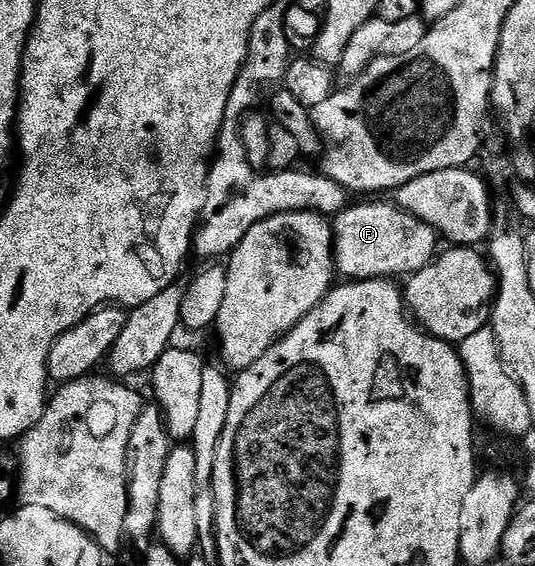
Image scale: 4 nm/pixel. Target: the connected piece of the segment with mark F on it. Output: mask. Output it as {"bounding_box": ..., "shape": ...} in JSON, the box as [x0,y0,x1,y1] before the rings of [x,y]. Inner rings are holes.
{"bounding_box":[332,202,440,282],"shape":[[[393,202],[347,206],[333,217],[332,227],[336,272],[350,282],[409,277],[428,266],[439,251],[440,237],[434,228]]]}

